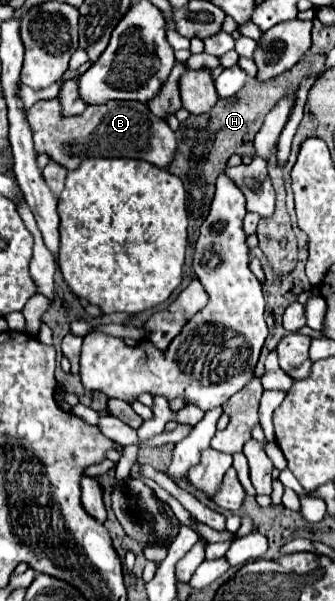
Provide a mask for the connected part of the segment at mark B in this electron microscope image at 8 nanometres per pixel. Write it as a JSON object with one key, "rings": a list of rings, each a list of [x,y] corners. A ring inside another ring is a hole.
{"rings":[[[59,99],[39,101],[27,111],[27,119],[33,129],[33,141],[37,153],[47,153],[53,161],[73,171],[81,159],[87,157],[125,157],[149,161],[155,167],[167,167],[177,151],[175,133],[169,125],[155,117],[147,105],[139,101],[109,101],[105,105],[89,105],[85,113],[73,117],[61,117]]]}

